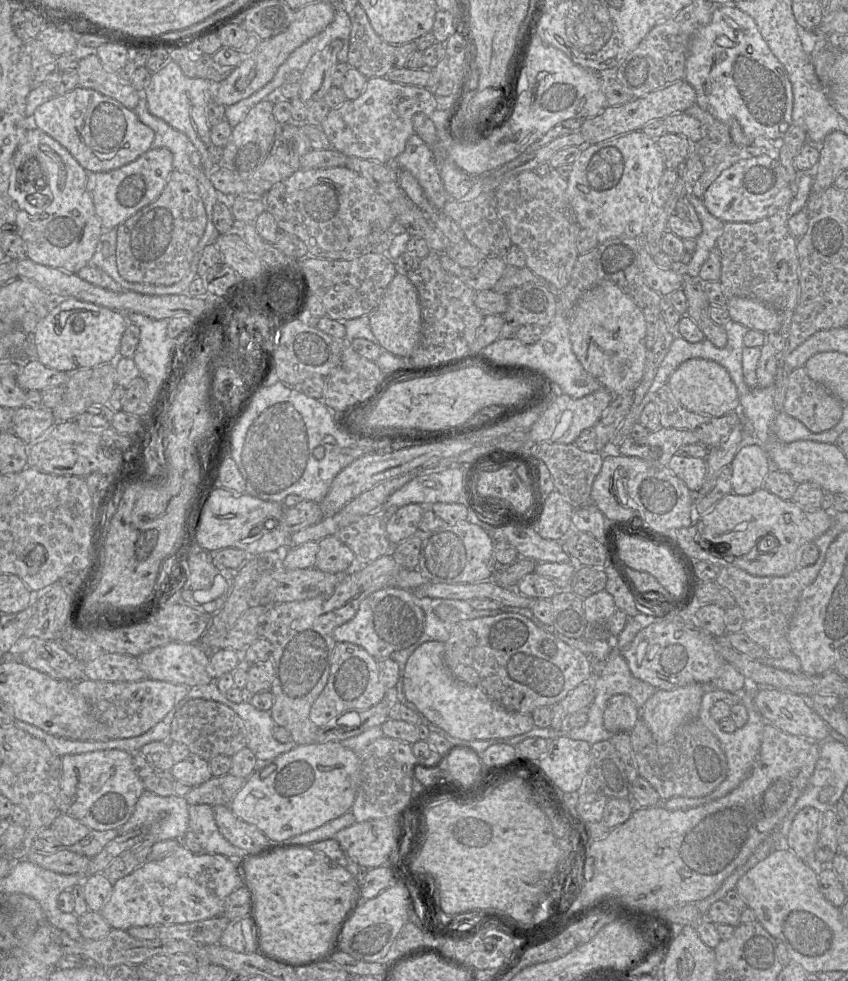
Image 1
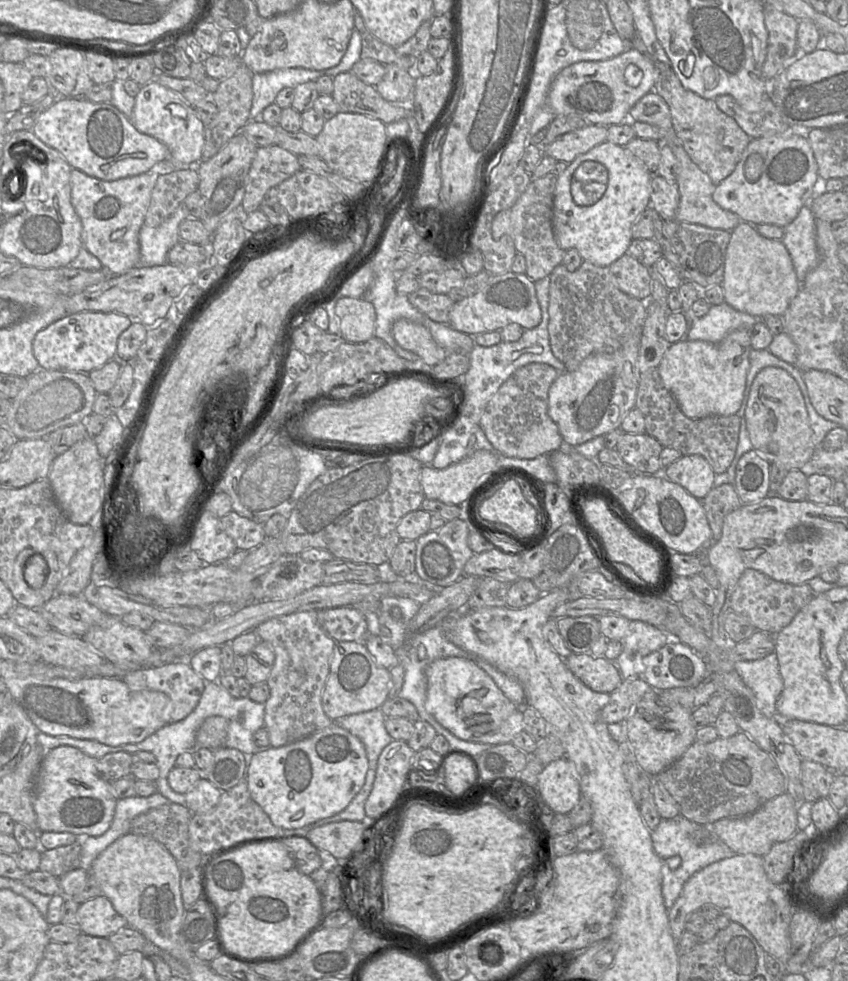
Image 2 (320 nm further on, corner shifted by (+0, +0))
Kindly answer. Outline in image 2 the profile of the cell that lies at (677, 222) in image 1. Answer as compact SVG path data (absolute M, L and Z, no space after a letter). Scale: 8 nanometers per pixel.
M659 175L651 179L650 206L664 221L674 221L680 202L676 183L670 183Z

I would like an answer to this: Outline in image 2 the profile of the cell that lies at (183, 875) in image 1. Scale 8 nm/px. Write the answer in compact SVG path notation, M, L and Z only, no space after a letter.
M104 895L80 904L77 917L81 932L95 937L108 938L128 926L127 920L115 910Z

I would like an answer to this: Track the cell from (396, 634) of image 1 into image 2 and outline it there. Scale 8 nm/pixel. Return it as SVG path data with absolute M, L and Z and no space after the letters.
M354 606L321 609L317 612L318 624L336 642L364 641L368 635L365 616Z

